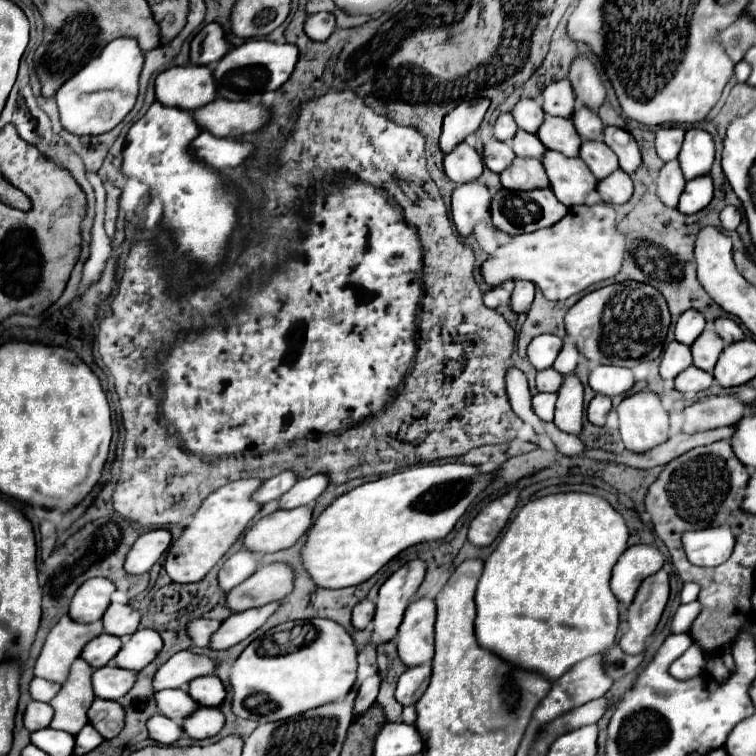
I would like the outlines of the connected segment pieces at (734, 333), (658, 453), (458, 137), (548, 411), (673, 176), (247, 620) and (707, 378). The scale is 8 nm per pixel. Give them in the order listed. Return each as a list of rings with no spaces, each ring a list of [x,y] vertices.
[[[721,317],[721,319],[717,319],[715,321],[715,331],[717,331],[717,335],[727,343],[727,345],[731,345],[731,343],[735,343],[735,341],[743,341],[745,339],[745,335],[743,335],[743,331],[741,331],[741,327],[735,323],[735,321],[731,321],[731,319],[725,319],[725,317]]]
[[[735,425],[729,427],[719,427],[713,431],[705,431],[705,433],[695,433],[695,435],[677,435],[671,437],[669,441],[665,441],[663,445],[655,447],[653,451],[645,453],[645,455],[633,455],[633,453],[625,453],[621,457],[615,455],[607,455],[603,451],[587,451],[587,457],[595,457],[601,461],[619,461],[619,463],[627,463],[631,467],[655,467],[655,465],[665,465],[667,461],[675,459],[677,455],[693,449],[693,447],[701,447],[701,445],[711,445],[715,441],[723,441],[723,439],[731,439],[735,433]]]
[[[473,99],[459,103],[451,113],[443,119],[443,133],[441,133],[441,151],[449,153],[457,143],[461,143],[467,135],[475,133],[489,109],[489,99]]]
[[[537,393],[537,395],[533,397],[533,411],[537,413],[539,419],[543,419],[543,421],[553,421],[555,401],[557,401],[557,395],[555,395],[555,393]]]
[[[677,161],[665,163],[665,167],[657,177],[657,197],[663,201],[663,205],[677,207],[683,187],[685,187],[685,179],[679,169],[679,163]]]
[[[273,601],[243,613],[233,613],[229,619],[225,619],[225,623],[219,627],[219,631],[211,639],[211,649],[229,649],[237,645],[239,641],[247,639],[261,625],[265,625],[265,621],[271,617],[271,613],[275,613],[277,607],[279,603]]]
[[[689,367],[675,379],[675,389],[681,393],[699,393],[709,389],[713,383],[713,375],[707,371],[701,371],[697,367]]]

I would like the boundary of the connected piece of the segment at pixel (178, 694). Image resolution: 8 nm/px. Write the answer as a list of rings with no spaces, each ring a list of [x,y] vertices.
[[[167,689],[167,691],[157,691],[155,701],[159,711],[175,721],[183,721],[183,717],[189,717],[195,709],[199,709],[197,701],[191,701],[191,695],[181,689]]]

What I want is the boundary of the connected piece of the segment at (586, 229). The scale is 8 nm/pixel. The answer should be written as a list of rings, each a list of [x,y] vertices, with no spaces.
[[[599,203],[593,207],[571,207],[569,213],[549,229],[517,235],[501,245],[493,257],[483,261],[479,273],[489,287],[499,287],[509,279],[527,279],[541,287],[551,301],[563,301],[595,283],[611,279],[623,267],[625,237],[615,225],[613,207]]]

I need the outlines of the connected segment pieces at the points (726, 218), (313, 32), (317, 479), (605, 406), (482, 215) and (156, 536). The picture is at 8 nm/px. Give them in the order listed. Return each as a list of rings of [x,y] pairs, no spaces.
[[[727,205],[727,207],[721,211],[719,219],[721,219],[721,227],[723,227],[725,231],[733,231],[733,229],[737,229],[737,225],[741,223],[741,215],[739,215],[739,211],[737,211],[733,205]]]
[[[331,13],[309,15],[305,21],[305,33],[315,41],[325,41],[329,37],[329,33],[335,31],[335,27],[337,27],[335,15],[331,15]]]
[[[313,475],[307,479],[299,479],[291,491],[287,491],[281,499],[279,505],[281,509],[295,509],[301,505],[313,505],[317,501],[317,497],[327,489],[329,481],[327,475]]]
[[[595,395],[587,407],[587,419],[593,425],[605,425],[609,411],[611,411],[611,399],[605,395]]]
[[[465,183],[453,191],[451,217],[461,237],[469,237],[473,227],[483,219],[489,219],[491,213],[491,195],[489,189],[481,183]]]
[[[151,529],[151,531],[145,531],[135,541],[131,551],[127,553],[125,571],[133,573],[133,575],[147,573],[159,561],[159,557],[167,551],[169,545],[171,545],[169,529]]]

